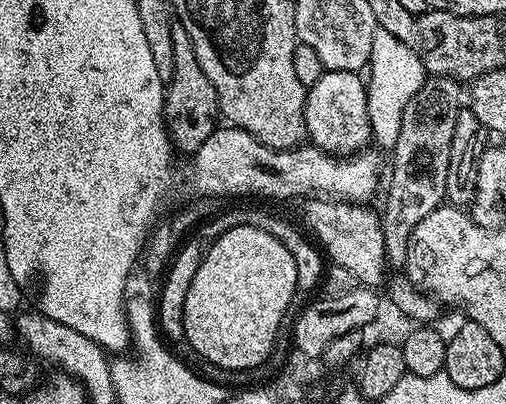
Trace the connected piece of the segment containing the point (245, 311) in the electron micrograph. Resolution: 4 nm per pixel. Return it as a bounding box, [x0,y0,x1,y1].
[183,222,297,371]

